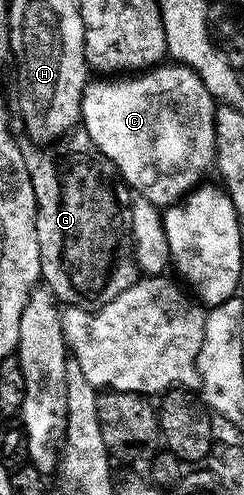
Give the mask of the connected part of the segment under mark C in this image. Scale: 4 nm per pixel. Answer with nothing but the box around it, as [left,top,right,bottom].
[81,65,216,207]

